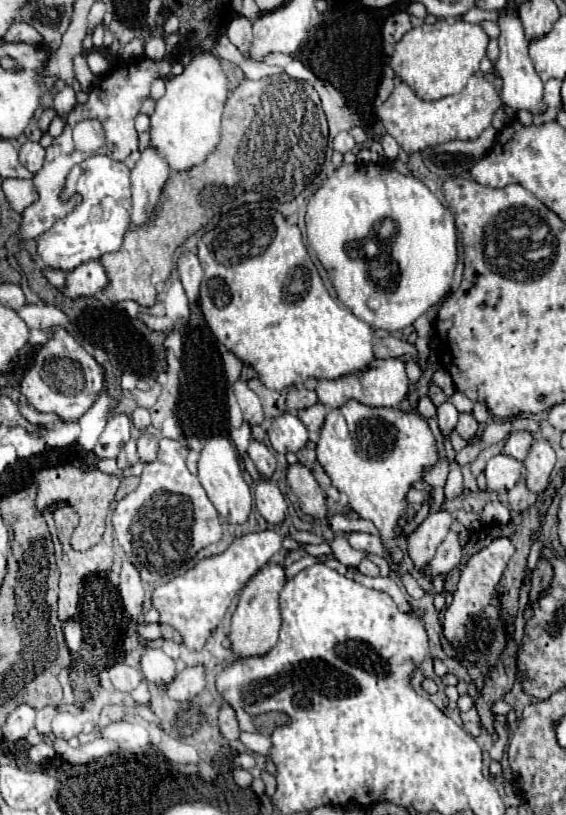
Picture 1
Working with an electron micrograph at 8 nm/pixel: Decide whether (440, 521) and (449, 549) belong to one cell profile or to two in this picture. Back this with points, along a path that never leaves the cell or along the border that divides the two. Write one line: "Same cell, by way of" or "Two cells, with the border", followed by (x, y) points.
Two cells, with the border (427, 568), (436, 555), (436, 550), (453, 527)

